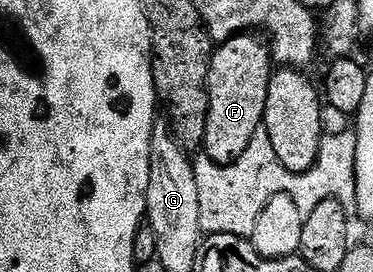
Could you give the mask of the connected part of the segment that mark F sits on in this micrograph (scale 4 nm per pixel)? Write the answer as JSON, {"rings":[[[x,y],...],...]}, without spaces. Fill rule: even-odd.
{"rings":[[[251,33],[235,35],[218,44],[211,52],[207,96],[209,117],[205,125],[202,150],[206,158],[217,164],[232,163],[249,149],[253,133],[263,126],[265,97],[273,74],[273,56],[270,46]]]}

